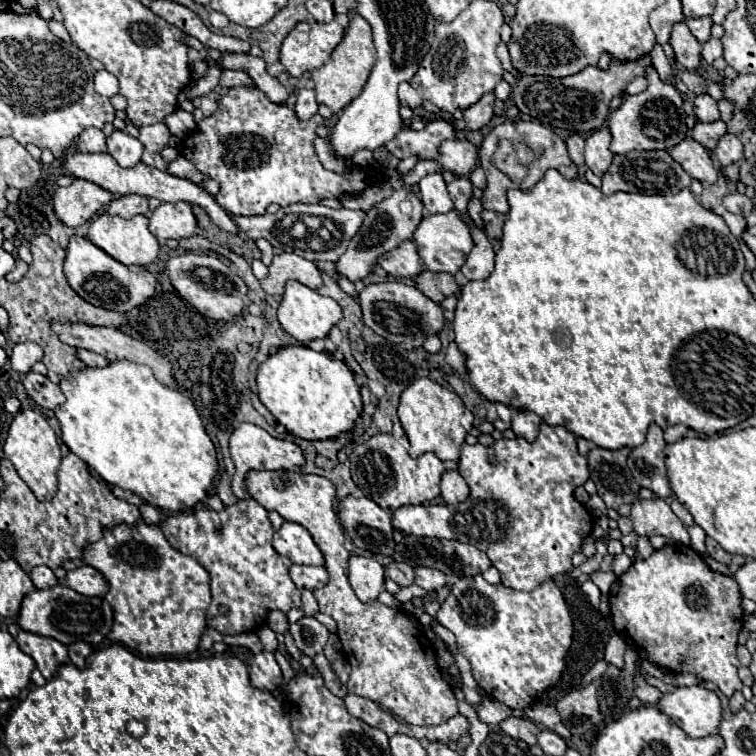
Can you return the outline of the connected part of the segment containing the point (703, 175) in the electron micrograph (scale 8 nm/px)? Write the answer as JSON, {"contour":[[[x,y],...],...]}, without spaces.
{"contour":[[[685,139],[679,145],[675,145],[671,151],[671,157],[681,163],[681,167],[697,181],[701,183],[715,183],[717,181],[717,171],[711,163],[709,153],[703,149],[703,145],[699,145],[693,139]]]}

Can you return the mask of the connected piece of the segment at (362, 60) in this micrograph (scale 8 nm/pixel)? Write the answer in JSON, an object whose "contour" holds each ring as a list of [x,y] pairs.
{"contour":[[[353,13],[341,43],[331,51],[327,63],[323,63],[319,69],[311,71],[311,81],[315,83],[317,101],[327,105],[335,113],[339,113],[345,105],[349,105],[361,93],[363,85],[367,83],[373,63],[375,63],[375,47],[373,47],[373,39],[371,39],[371,27],[361,15]]]}

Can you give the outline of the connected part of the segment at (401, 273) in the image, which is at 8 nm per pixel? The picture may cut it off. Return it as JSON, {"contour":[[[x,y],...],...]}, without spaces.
{"contour":[[[403,241],[389,255],[379,257],[377,265],[381,265],[393,277],[415,277],[423,271],[423,263],[413,241]]]}

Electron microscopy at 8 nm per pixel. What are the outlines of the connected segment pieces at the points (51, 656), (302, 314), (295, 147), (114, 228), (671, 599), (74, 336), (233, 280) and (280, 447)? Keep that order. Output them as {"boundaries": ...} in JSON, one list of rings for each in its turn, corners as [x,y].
{"boundaries":[[[[19,631],[17,643],[23,653],[33,657],[37,669],[45,679],[51,679],[61,663],[67,663],[67,647],[51,637],[35,635],[29,631]]],[[[287,281],[285,295],[283,295],[279,309],[277,309],[277,319],[289,335],[293,335],[301,343],[307,343],[311,339],[325,339],[327,337],[329,329],[335,323],[339,323],[339,319],[341,319],[341,307],[331,297],[323,297],[317,291],[301,285],[299,281]]],[[[233,87],[219,99],[217,111],[211,117],[199,121],[187,139],[179,141],[177,151],[187,157],[203,175],[219,183],[219,193],[215,199],[225,211],[233,215],[263,215],[271,203],[287,207],[293,203],[319,203],[323,199],[339,197],[341,193],[359,195],[371,183],[369,167],[353,169],[343,175],[325,171],[313,147],[315,127],[321,123],[321,115],[313,115],[309,121],[301,121],[293,109],[287,105],[271,103],[257,87]]],[[[103,213],[91,223],[87,239],[99,249],[103,249],[107,255],[111,255],[113,259],[121,261],[123,265],[149,265],[159,255],[159,243],[153,237],[153,233],[147,229],[145,215],[135,215],[133,219],[121,219],[117,215]]],[[[665,545],[651,557],[635,561],[609,591],[613,627],[641,659],[671,669],[695,673],[715,683],[731,697],[743,687],[737,677],[737,633],[743,625],[741,593],[733,577],[713,571],[689,545]]],[[[51,321],[51,331],[67,345],[71,347],[79,347],[79,349],[87,349],[87,351],[93,351],[93,353],[99,353],[107,359],[131,359],[139,365],[147,365],[155,377],[173,387],[173,373],[171,373],[171,365],[165,357],[161,357],[157,351],[153,351],[151,347],[147,347],[145,343],[137,341],[137,339],[131,339],[129,335],[121,333],[119,329],[111,329],[111,327],[97,327],[97,325],[87,325],[87,323],[59,323],[59,321]]],[[[183,253],[171,255],[165,259],[165,273],[177,293],[189,301],[203,317],[217,319],[217,321],[231,321],[237,317],[245,307],[247,287],[243,279],[235,275],[231,267],[227,267],[219,257],[201,255],[201,253]]],[[[241,423],[231,433],[229,451],[231,451],[233,463],[237,467],[237,473],[233,477],[233,485],[243,485],[245,473],[251,471],[251,469],[257,469],[257,471],[279,471],[279,469],[293,469],[293,467],[303,467],[305,465],[305,457],[303,457],[301,449],[295,443],[271,437],[265,429],[253,425],[253,423]]]]}

